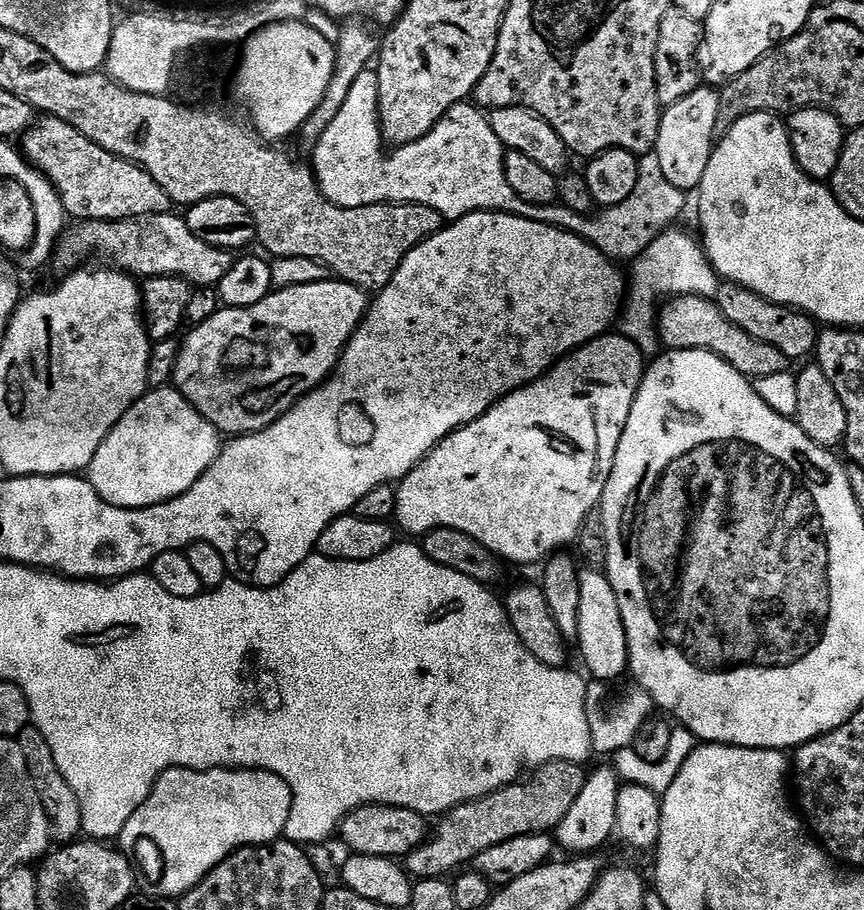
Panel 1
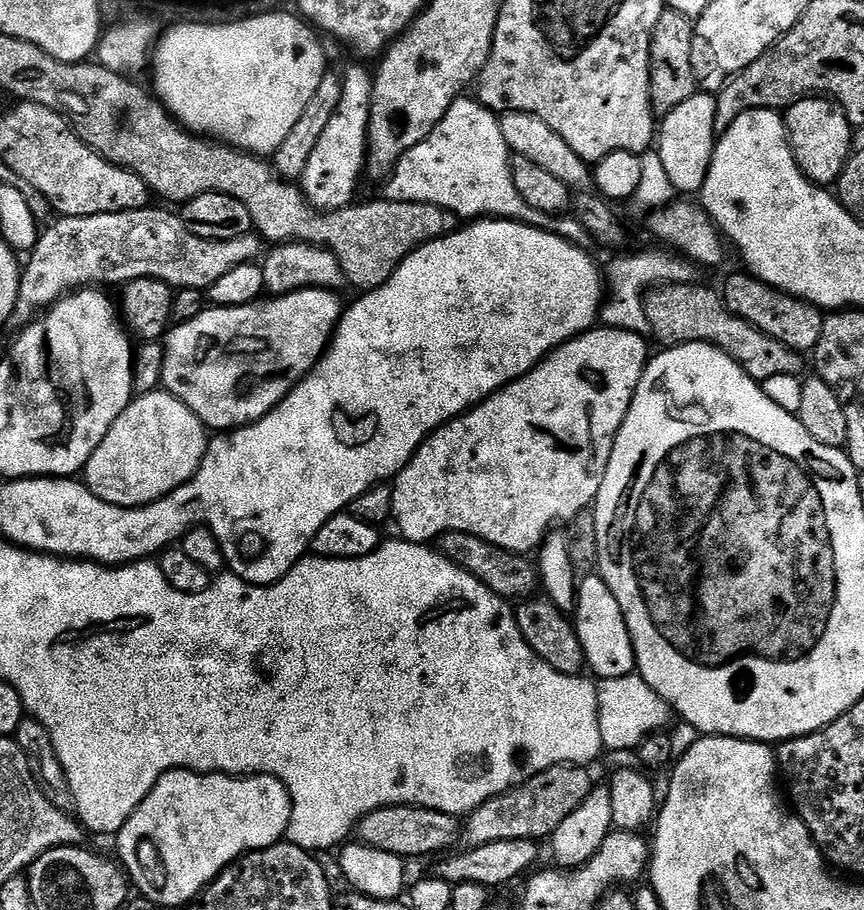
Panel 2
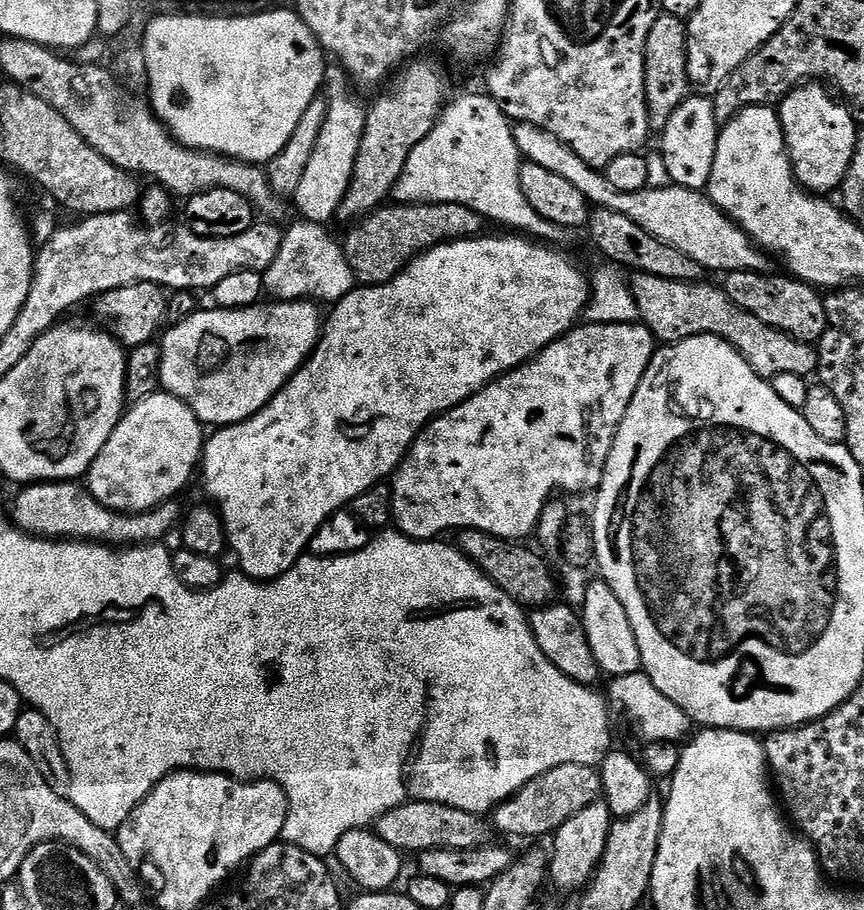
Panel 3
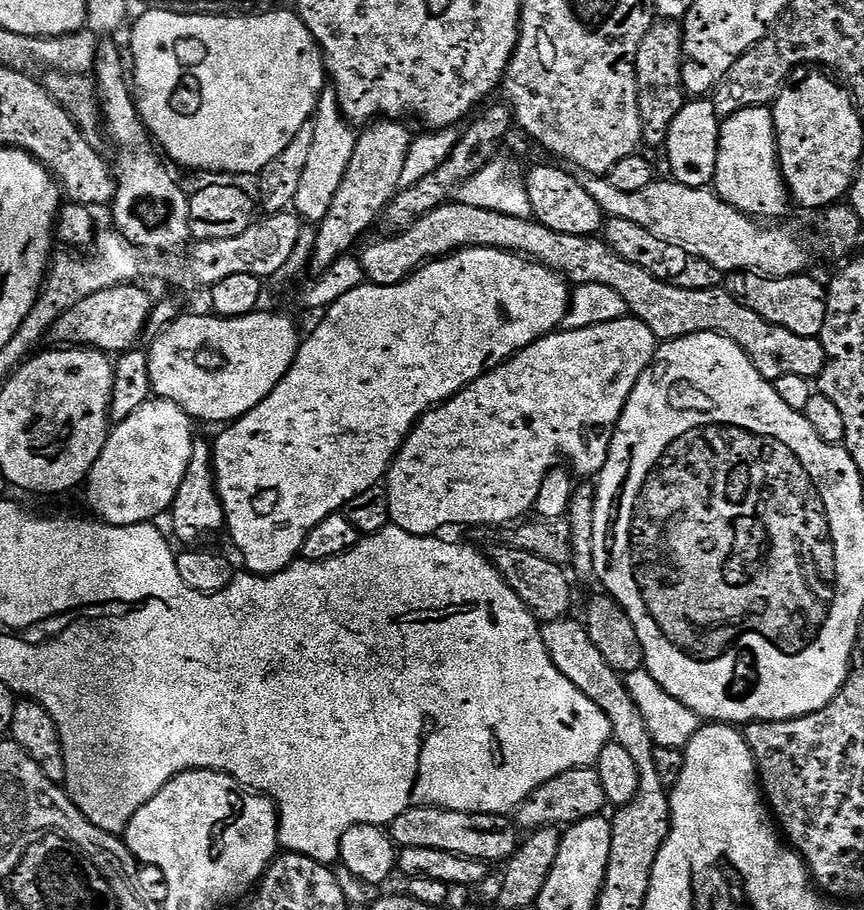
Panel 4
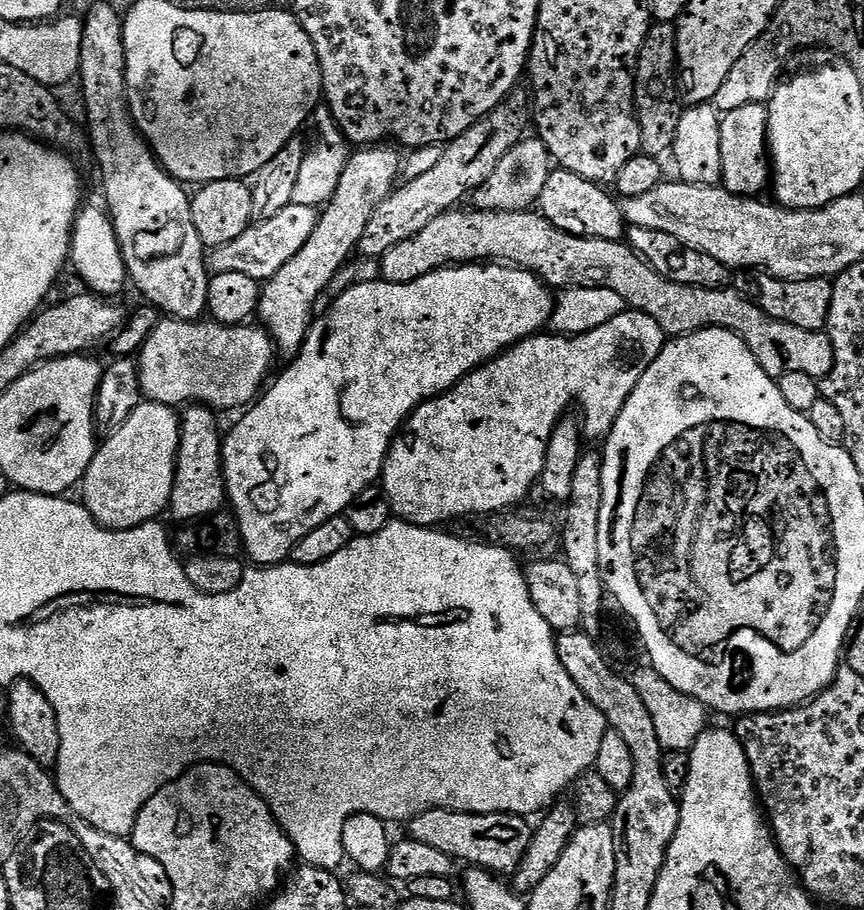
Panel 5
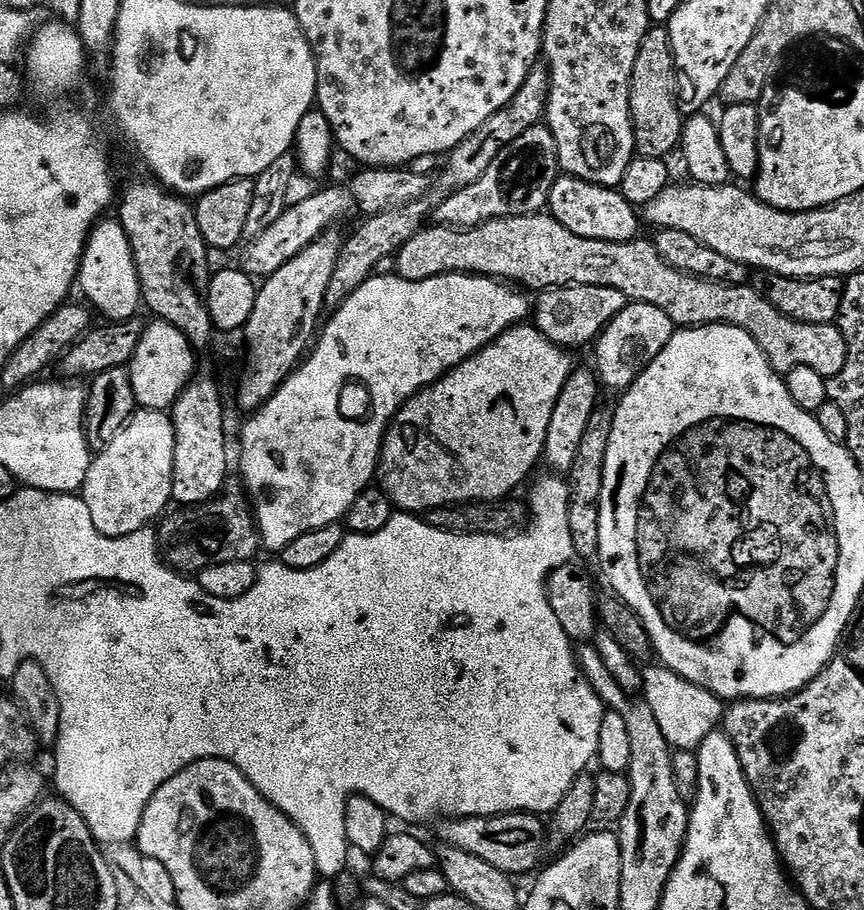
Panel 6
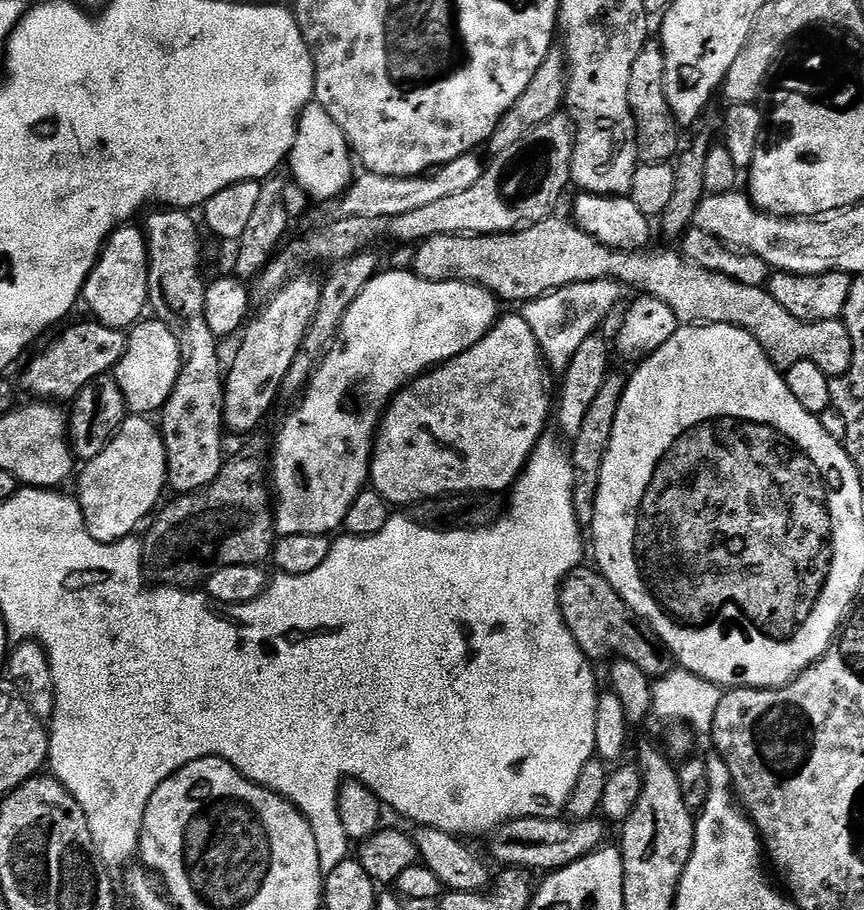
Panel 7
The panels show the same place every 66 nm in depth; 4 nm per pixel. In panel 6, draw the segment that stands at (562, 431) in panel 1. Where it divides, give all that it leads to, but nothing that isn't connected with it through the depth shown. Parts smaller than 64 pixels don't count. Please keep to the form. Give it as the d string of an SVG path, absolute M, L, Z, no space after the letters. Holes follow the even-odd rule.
M630 302L621 312L617 312L594 341L594 349L596 348L594 368L601 385L605 389L627 390L644 373L646 366L650 366L650 362L654 362L654 358L662 354L666 342L670 342L673 331L672 319L663 310L658 310L658 306ZM531 323L516 324L510 330L506 330L494 342L490 342L480 352L475 352L469 360L462 362L456 368L451 368L436 384L423 388L418 394L414 394L400 407L398 414L392 419L392 424L384 436L384 444L380 448L380 462L378 476L382 481L384 493L390 497L393 505L399 511L409 514L427 514L433 508L447 508L458 504L470 504L478 500L503 500L511 497L512 492L532 471L536 463L541 463L546 442L546 430L550 427L550 414L554 414L554 404L558 402L558 394L562 394L562 386L566 386L566 378L570 378L574 361L569 353L555 344L550 338L540 333L539 328Z

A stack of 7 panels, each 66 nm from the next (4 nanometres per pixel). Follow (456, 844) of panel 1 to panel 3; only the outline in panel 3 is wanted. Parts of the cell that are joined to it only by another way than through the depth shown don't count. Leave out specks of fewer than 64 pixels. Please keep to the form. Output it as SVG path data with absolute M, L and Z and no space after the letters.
M567 764L542 774L536 780L526 782L526 786L522 786L522 790L518 790L515 796L495 808L490 820L499 835L501 832L504 836L525 836L528 840L535 836L548 838L566 822L570 822L574 814L597 803L601 796L600 774L593 765Z

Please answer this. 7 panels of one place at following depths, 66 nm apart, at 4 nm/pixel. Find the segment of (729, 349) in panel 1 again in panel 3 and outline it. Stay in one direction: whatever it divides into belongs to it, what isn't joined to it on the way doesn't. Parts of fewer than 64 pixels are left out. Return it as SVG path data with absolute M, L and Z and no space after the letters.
M645 272L635 273L631 277L630 283L634 294L634 302L638 306L639 323L651 330L653 336L661 345L677 344L686 338L694 338L695 336L717 336L725 340L730 346L737 348L742 354L742 358L746 358L748 365L763 380L769 382L778 374L798 374L808 378L811 377L811 372L813 375L820 367L820 354L813 345L798 342L794 338L790 338L788 334L782 334L778 330L766 326L766 322L754 318L754 314L742 310L742 306L730 302L730 298L724 292L723 287L716 285L715 288L714 285L708 284L709 282L687 284L677 280L658 278L654 274L646 274Z

